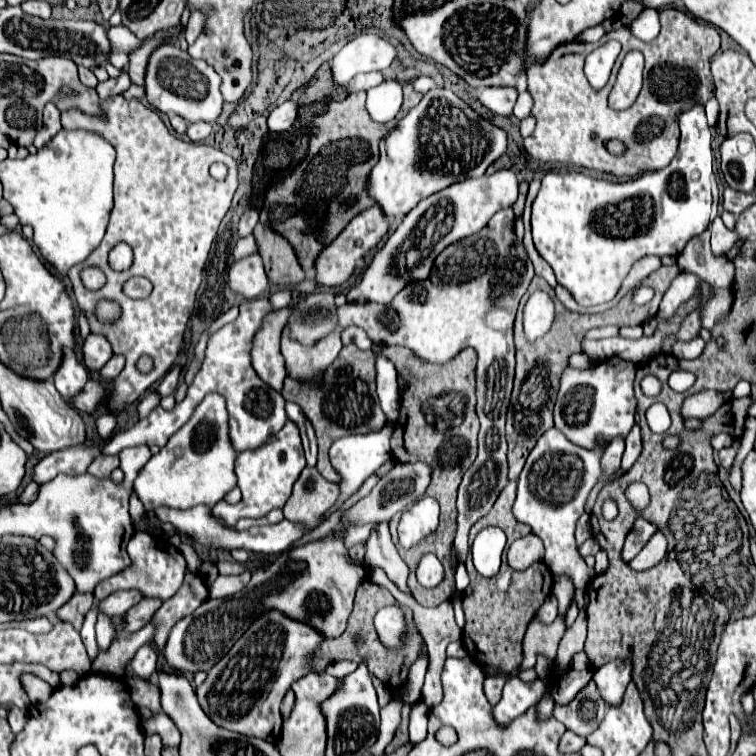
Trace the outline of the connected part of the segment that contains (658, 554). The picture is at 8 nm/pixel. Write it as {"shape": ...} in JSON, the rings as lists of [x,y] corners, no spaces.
{"shape":[[[657,531],[657,533],[647,541],[647,545],[639,551],[639,555],[637,555],[633,561],[629,561],[629,567],[631,567],[633,571],[651,569],[653,565],[657,565],[657,563],[663,559],[665,551],[667,551],[665,535],[663,535],[661,531]]]}

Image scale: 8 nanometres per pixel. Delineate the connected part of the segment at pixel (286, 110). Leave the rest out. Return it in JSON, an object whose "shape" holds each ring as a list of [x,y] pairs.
{"shape":[[[285,101],[281,105],[277,105],[269,117],[267,117],[267,129],[271,133],[281,133],[281,131],[287,131],[293,121],[297,119],[297,105],[293,101]]]}

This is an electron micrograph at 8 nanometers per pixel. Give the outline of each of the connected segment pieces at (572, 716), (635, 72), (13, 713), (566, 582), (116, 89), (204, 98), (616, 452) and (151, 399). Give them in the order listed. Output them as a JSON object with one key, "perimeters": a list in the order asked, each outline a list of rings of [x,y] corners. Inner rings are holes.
{"perimeters":[[[[589,683],[569,705],[555,705],[555,719],[569,731],[587,737],[593,733],[605,715],[605,701],[599,697],[593,683]]],[[[641,51],[627,53],[609,95],[609,105],[613,109],[627,109],[637,99],[643,85],[644,65],[645,60]]],[[[11,707],[11,709],[7,709],[7,721],[9,721],[13,733],[19,733],[27,723],[27,711]]],[[[557,575],[554,577],[552,594],[558,601],[559,617],[565,617],[571,601],[573,601],[574,585],[572,580],[565,575]]],[[[125,67],[125,69],[121,69],[121,75],[117,79],[107,79],[107,81],[99,83],[97,85],[97,93],[99,93],[101,99],[105,99],[105,97],[111,97],[111,95],[123,93],[129,85],[131,85],[131,79],[129,79],[127,67]]],[[[171,43],[159,45],[155,53],[151,53],[145,73],[145,99],[147,103],[167,115],[181,115],[189,123],[197,121],[209,121],[213,123],[221,115],[221,77],[215,73],[211,65],[205,61],[193,59],[187,51],[181,47],[175,47]],[[175,59],[179,59],[179,65],[175,67]]],[[[617,437],[617,441],[611,441],[609,449],[601,457],[603,473],[601,473],[597,483],[605,483],[605,481],[613,481],[615,479],[615,475],[621,469],[621,455],[623,455],[623,451],[625,451],[625,441],[621,437]]],[[[151,392],[145,396],[137,405],[139,420],[146,418],[155,407],[159,406],[161,396],[156,392]]]]}

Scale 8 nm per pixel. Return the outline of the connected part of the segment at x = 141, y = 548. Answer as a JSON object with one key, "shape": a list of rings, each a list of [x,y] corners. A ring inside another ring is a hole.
{"shape":[[[137,531],[131,541],[127,543],[127,553],[129,557],[133,559],[133,565],[127,567],[125,571],[109,577],[109,579],[103,579],[93,595],[101,601],[105,599],[109,593],[113,591],[119,591],[119,589],[137,589],[143,597],[157,597],[161,601],[167,601],[171,599],[177,591],[179,591],[179,585],[183,583],[183,575],[185,575],[185,559],[183,555],[179,553],[177,547],[173,547],[165,537],[159,537],[159,535],[151,535],[151,533],[143,533],[143,531]]]}

